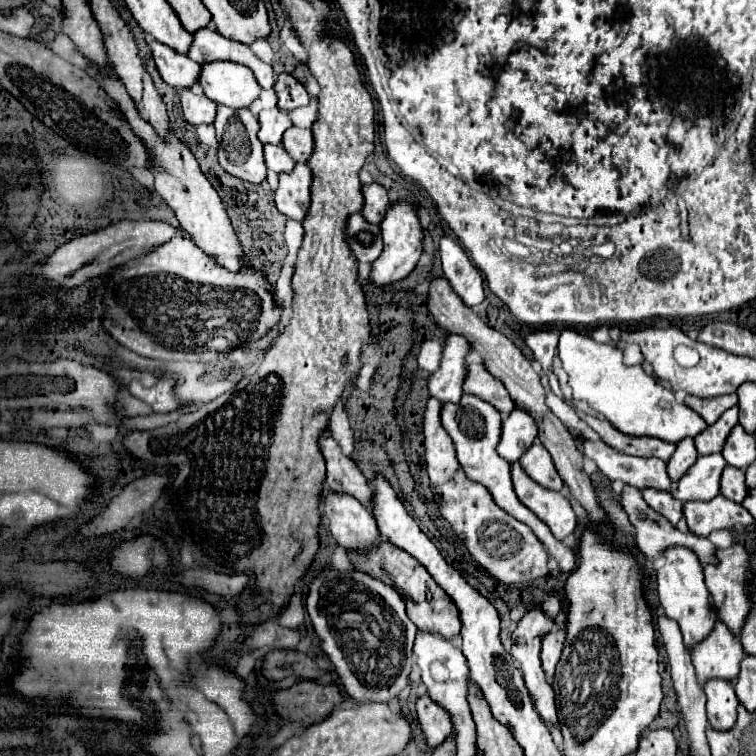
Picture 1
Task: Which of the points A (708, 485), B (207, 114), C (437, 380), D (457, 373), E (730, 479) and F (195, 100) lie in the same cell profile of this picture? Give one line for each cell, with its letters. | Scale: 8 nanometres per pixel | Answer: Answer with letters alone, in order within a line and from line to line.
A
B F
C D
E

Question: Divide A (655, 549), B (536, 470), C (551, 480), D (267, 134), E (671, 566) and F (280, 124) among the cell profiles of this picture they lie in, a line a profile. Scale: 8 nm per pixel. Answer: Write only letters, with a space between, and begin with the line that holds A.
A
B C
D F
E

